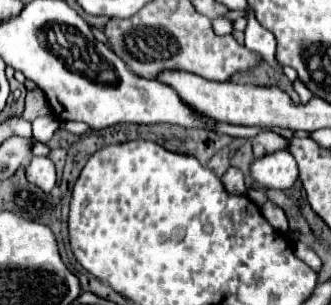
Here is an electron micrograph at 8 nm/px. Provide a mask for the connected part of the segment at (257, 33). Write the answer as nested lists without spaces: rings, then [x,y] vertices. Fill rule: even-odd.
[[[249,16],[249,27],[244,31],[244,44],[249,50],[259,52],[272,67],[281,67],[275,58],[277,43],[274,35],[265,30],[254,16]]]

